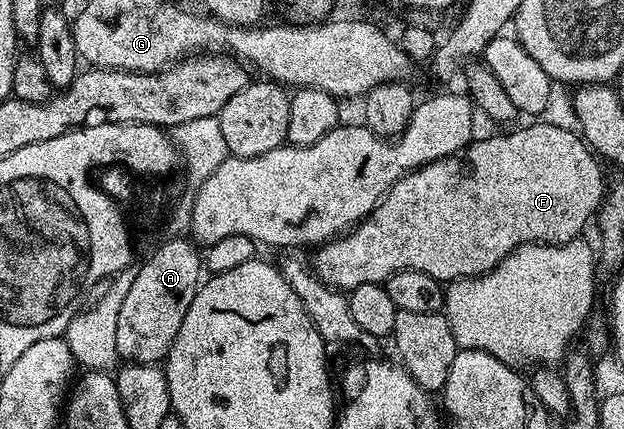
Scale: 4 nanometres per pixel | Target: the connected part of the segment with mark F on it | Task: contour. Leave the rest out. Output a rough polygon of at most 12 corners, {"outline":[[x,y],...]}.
{"outline":[[574,130],[476,138],[314,248],[350,293],[580,238],[608,180]]}

